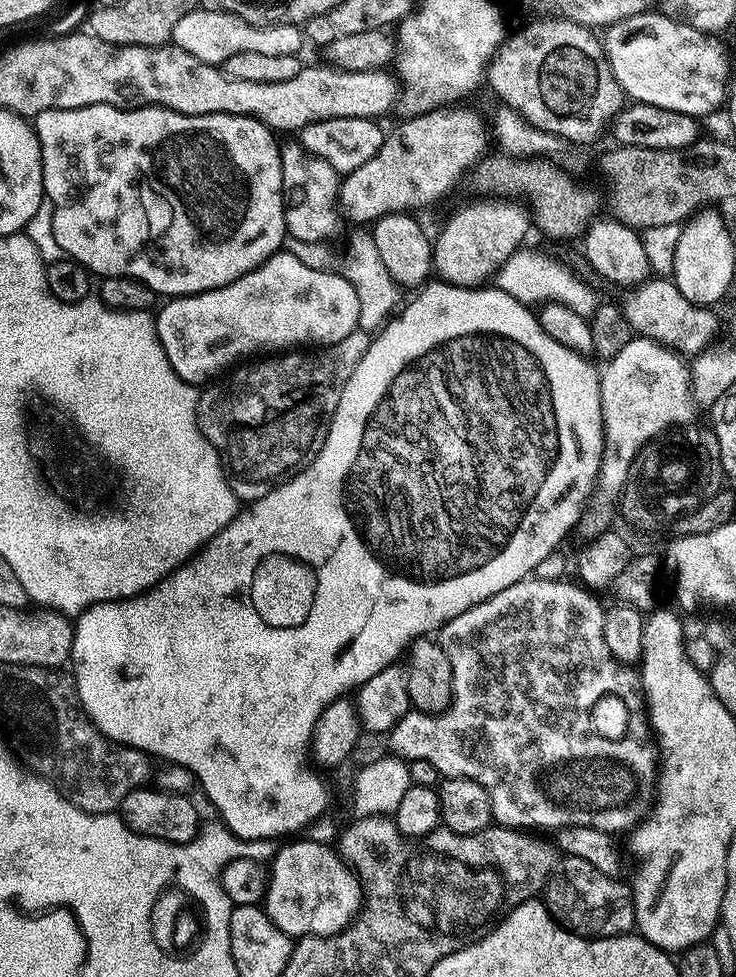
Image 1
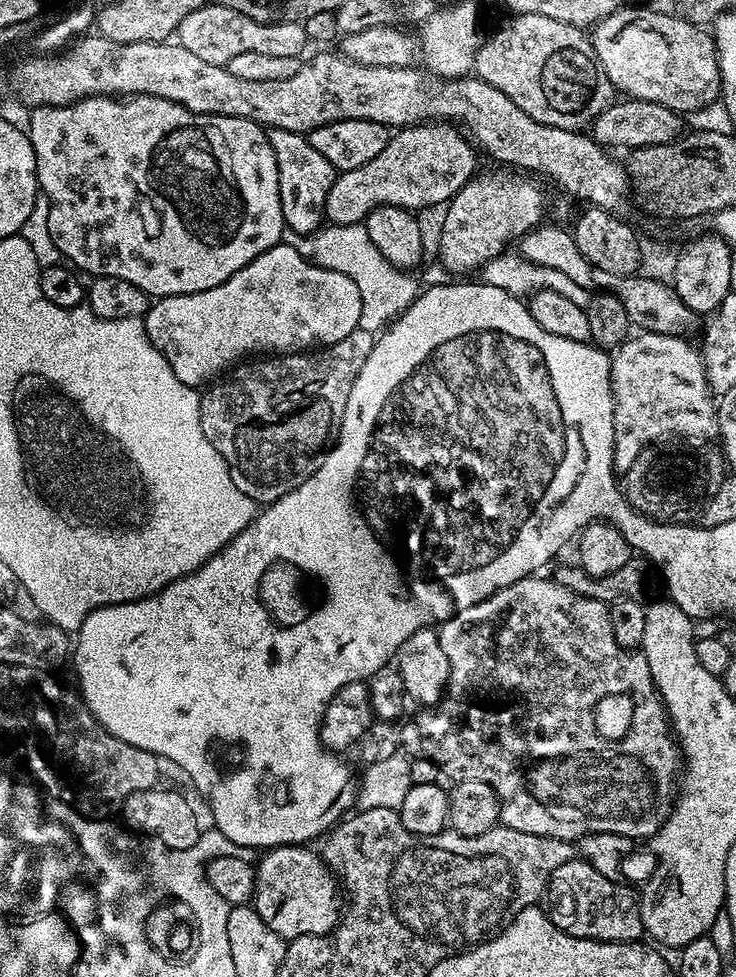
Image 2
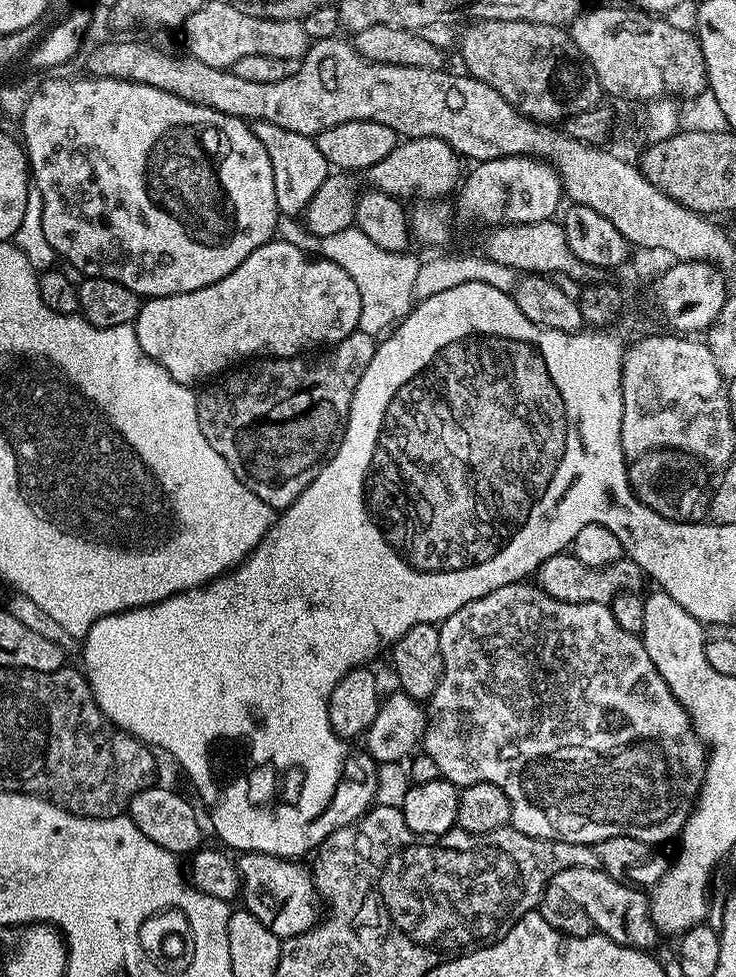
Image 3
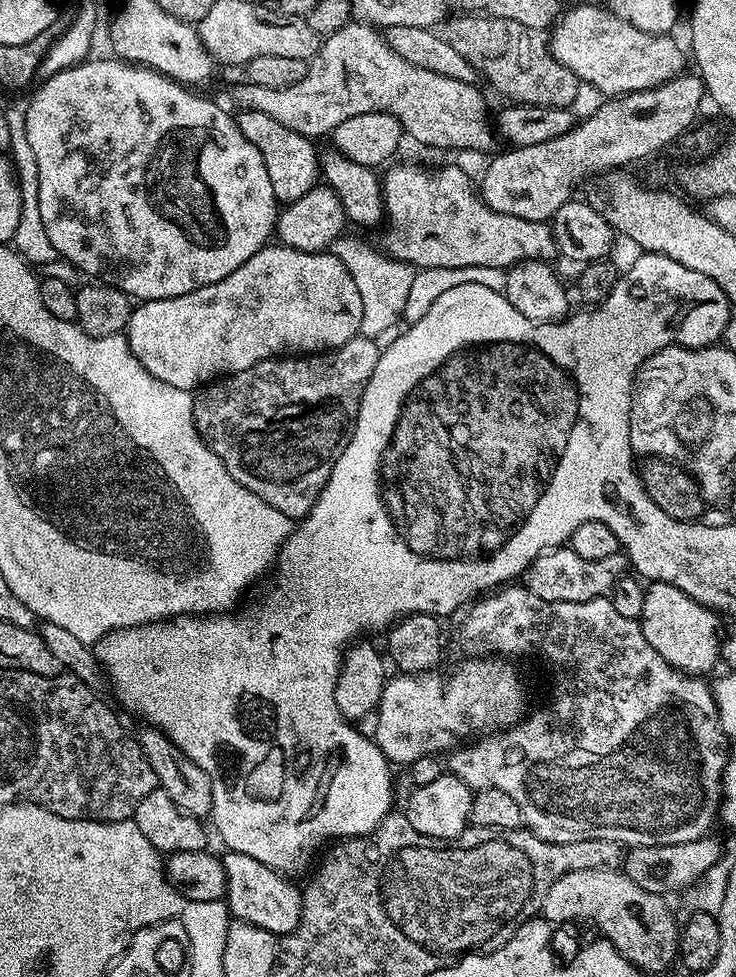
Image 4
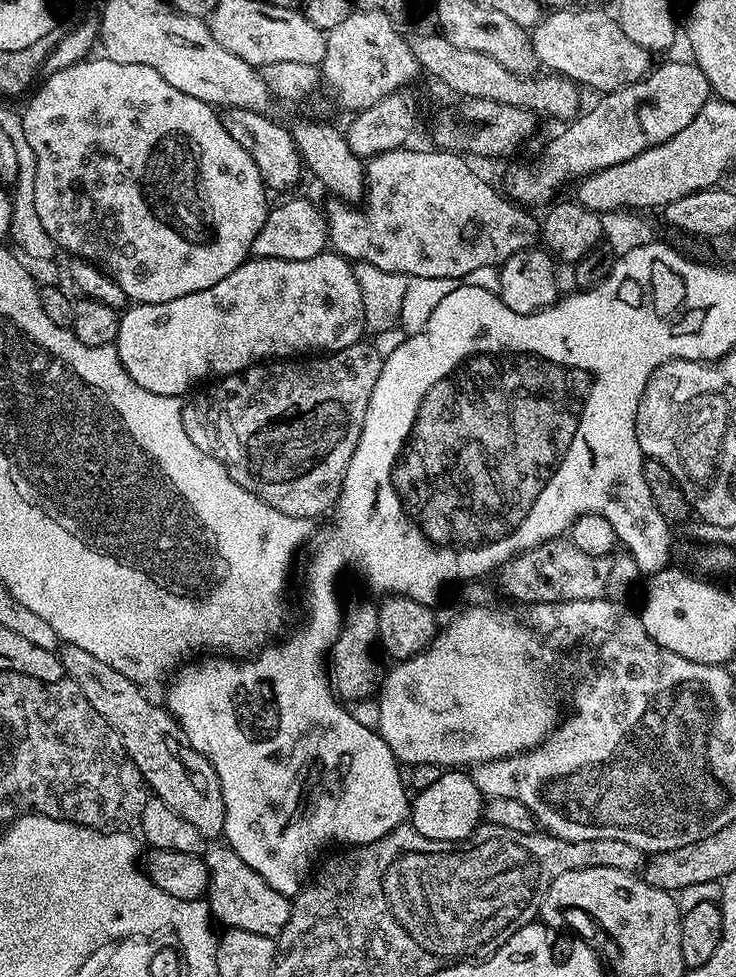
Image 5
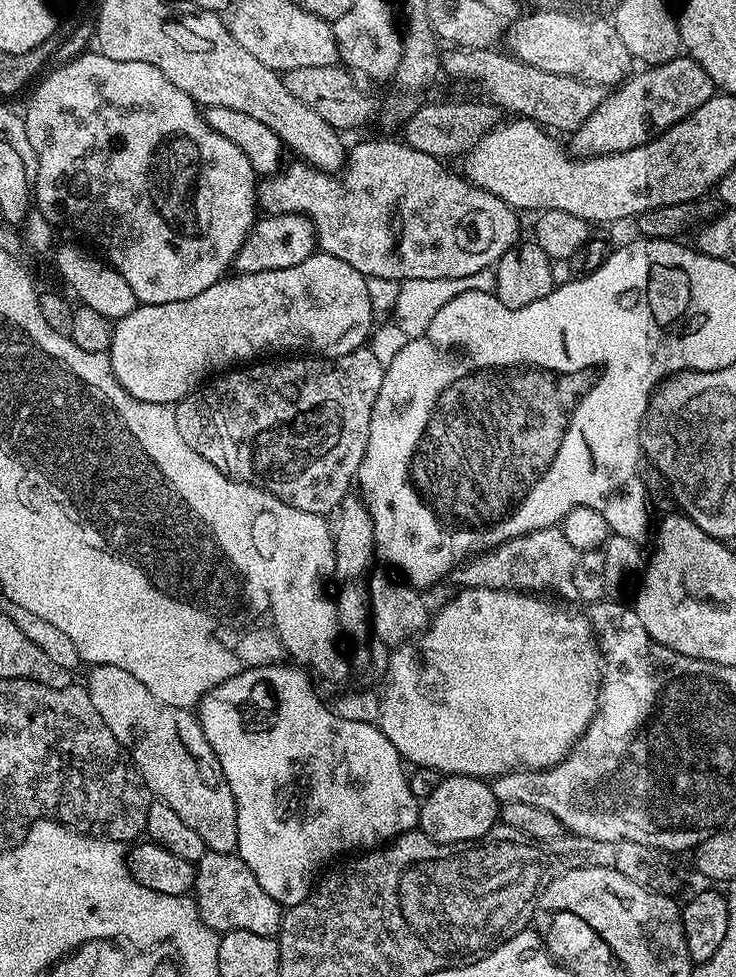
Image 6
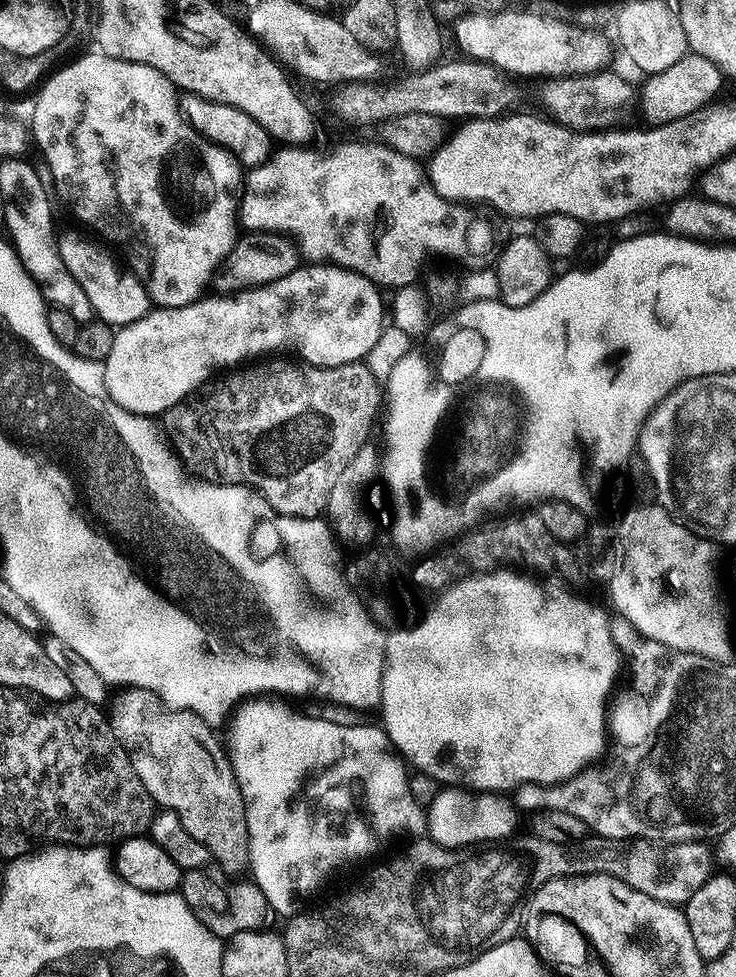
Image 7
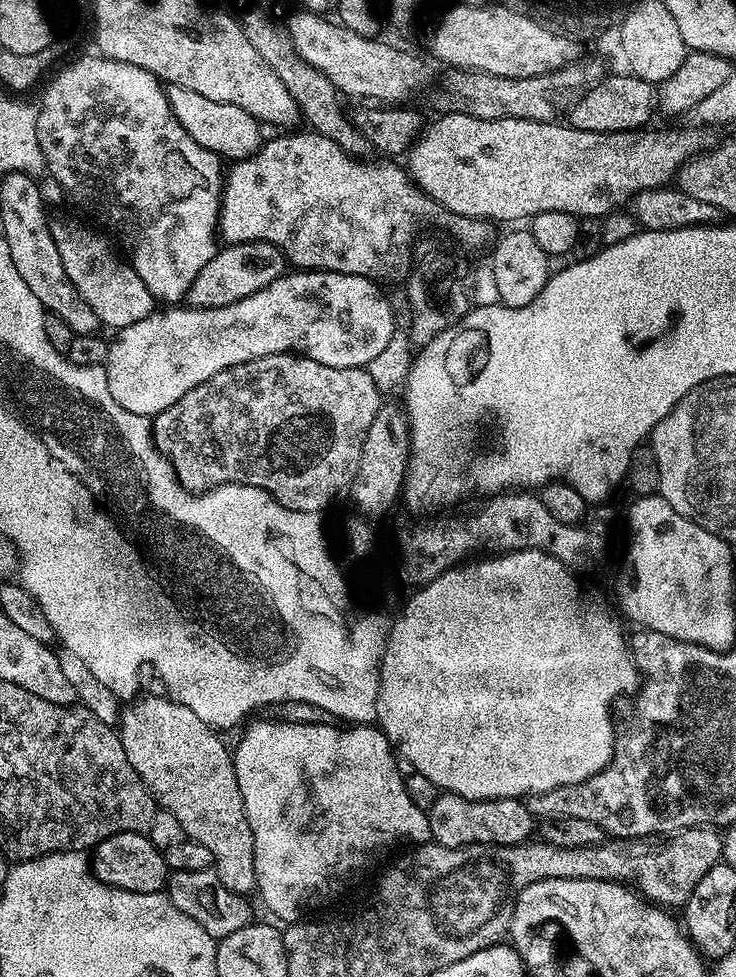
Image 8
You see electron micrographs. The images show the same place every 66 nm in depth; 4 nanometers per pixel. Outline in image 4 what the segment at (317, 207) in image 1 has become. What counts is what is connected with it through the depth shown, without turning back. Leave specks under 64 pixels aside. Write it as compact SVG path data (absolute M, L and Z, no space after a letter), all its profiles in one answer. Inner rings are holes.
M245 108L234 116L238 130L246 134L246 139L262 154L262 162L266 162L266 174L270 174L270 186L274 190L274 198L281 205L293 204L302 194L316 187L322 176L318 148L307 136L298 134L298 130L290 130L290 126L282 126L267 114L258 110Z

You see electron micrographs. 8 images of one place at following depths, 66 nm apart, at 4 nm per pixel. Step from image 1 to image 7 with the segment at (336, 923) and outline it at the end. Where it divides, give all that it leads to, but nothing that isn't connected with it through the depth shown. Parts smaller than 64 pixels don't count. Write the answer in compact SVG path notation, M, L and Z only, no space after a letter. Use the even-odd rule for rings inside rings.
M219 866L189 868L183 873L178 889L190 910L212 933L227 938L239 932L255 932L265 927L264 919L270 909L262 890L251 879L230 878L229 873Z

